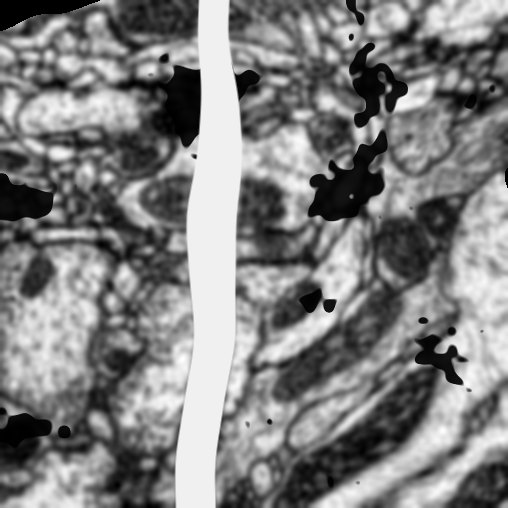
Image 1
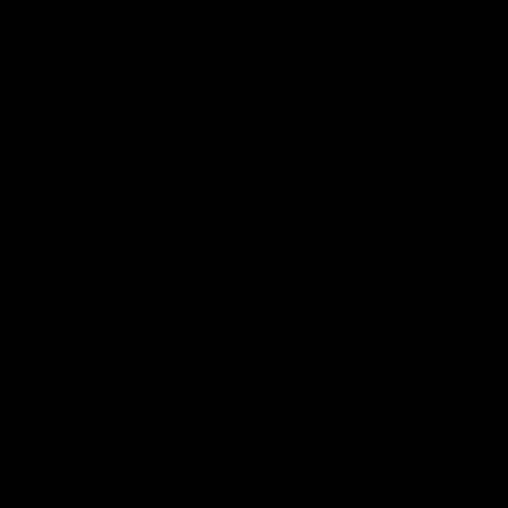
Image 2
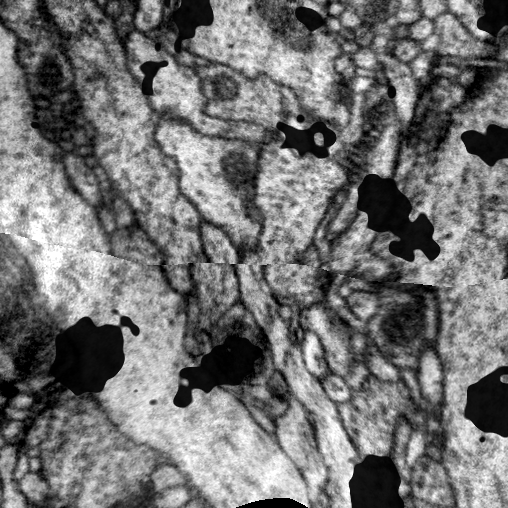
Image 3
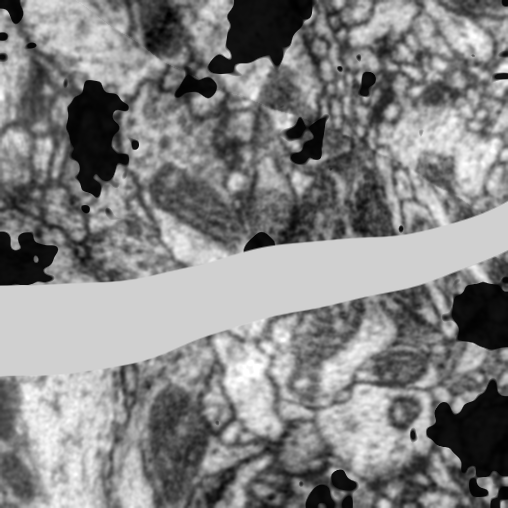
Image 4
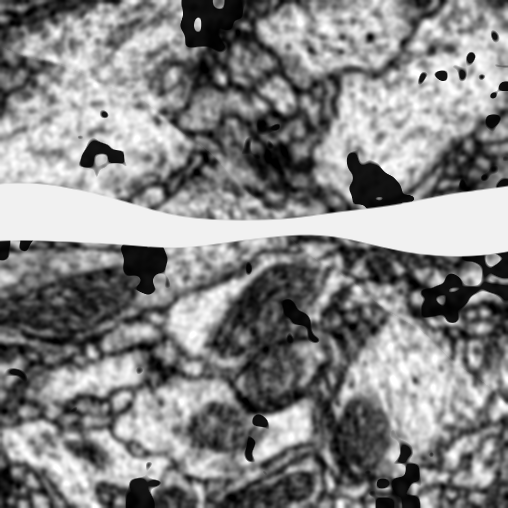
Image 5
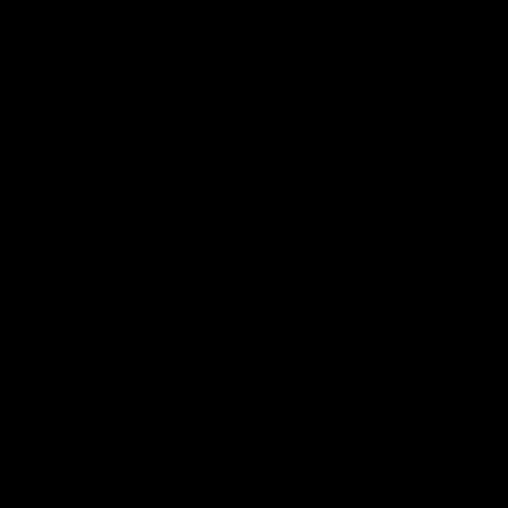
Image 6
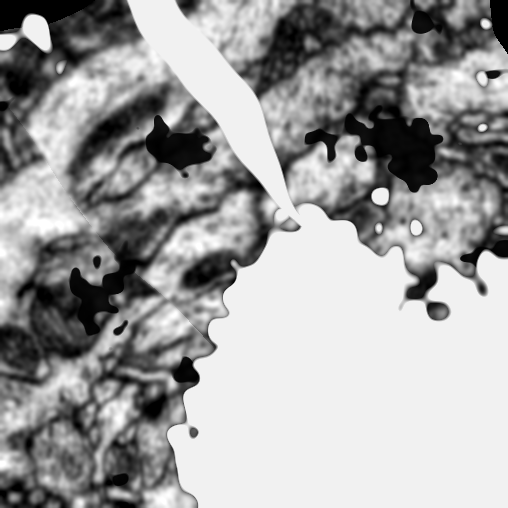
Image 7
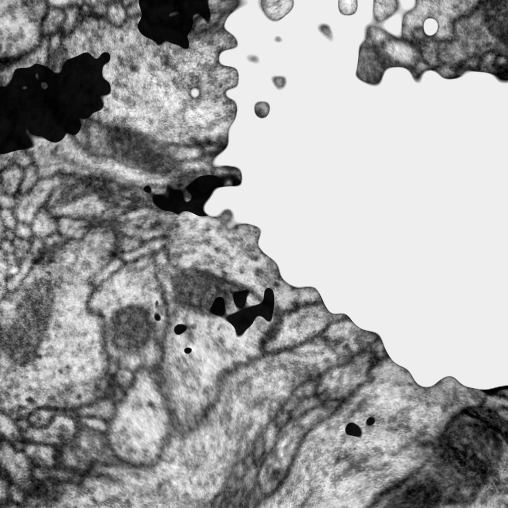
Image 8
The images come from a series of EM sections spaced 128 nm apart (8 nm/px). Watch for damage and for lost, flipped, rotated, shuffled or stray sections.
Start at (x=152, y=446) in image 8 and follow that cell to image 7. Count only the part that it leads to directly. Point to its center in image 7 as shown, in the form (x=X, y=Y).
(x=340, y=169)

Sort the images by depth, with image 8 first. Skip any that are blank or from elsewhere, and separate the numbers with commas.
8, 3, 7, 1, 4, 5

